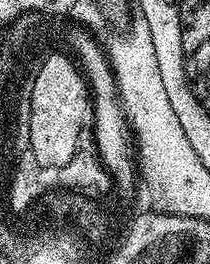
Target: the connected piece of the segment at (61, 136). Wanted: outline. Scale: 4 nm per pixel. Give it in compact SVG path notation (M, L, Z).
M52 57L35 80L30 106L30 147L41 169L56 171L75 162L79 135L93 121L94 106L89 87L76 77L75 67L68 65L65 57Z

